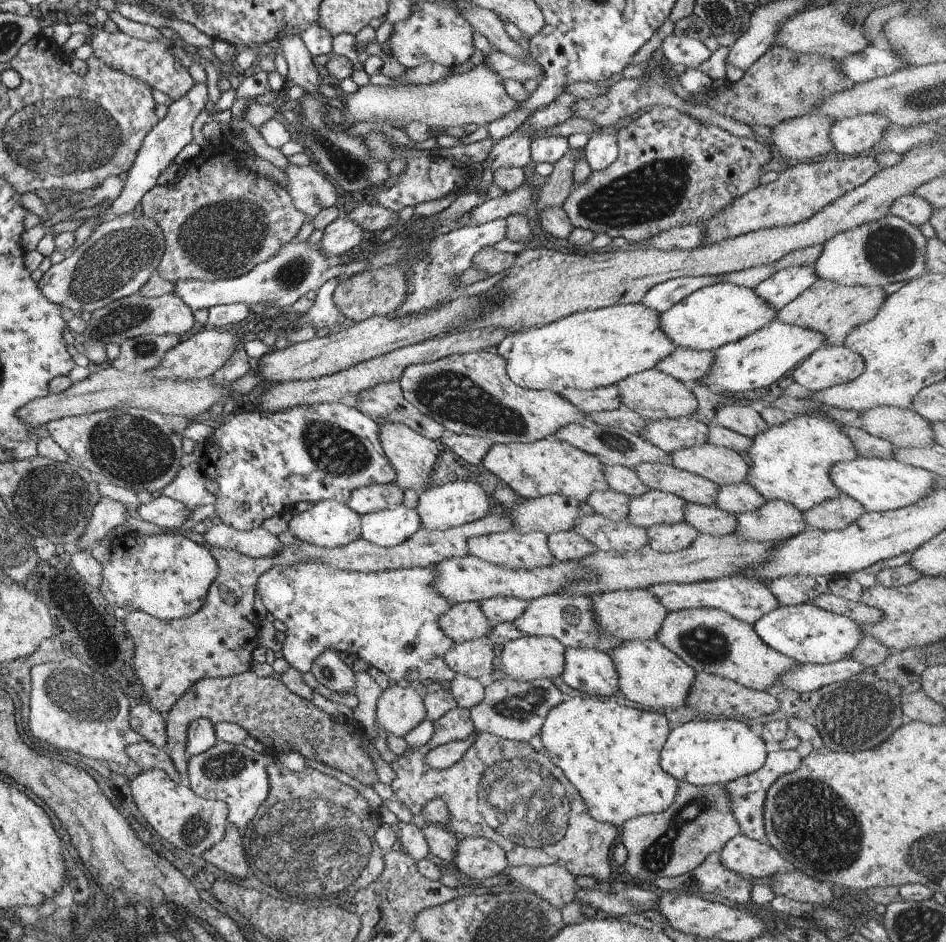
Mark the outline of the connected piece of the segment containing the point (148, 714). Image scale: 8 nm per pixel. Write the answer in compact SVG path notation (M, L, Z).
M138 703L129 710L132 730L142 736L143 741L154 744L157 748L165 748L167 744L166 720L156 708L150 704Z

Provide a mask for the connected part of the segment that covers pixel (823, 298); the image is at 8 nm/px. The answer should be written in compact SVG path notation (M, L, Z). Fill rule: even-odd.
M818 279L798 298L781 308L777 320L787 325L800 325L821 332L825 336L825 346L842 345L850 331L870 322L878 314L887 298L884 287L846 286L834 281Z

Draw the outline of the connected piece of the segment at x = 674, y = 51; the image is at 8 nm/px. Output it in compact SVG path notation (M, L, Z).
M675 36L666 37L658 55L668 64L684 64L687 68L700 66L710 58L710 50L698 38Z

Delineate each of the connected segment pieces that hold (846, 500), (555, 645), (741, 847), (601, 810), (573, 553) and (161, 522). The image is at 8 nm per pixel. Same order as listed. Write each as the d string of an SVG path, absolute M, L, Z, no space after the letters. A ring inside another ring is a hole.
M842 494L835 499L825 500L803 513L806 527L835 531L848 528L864 513L865 508L855 498Z
M528 636L506 642L498 667L518 682L552 679L564 670L565 647L552 636Z
M736 835L722 847L720 860L730 870L753 881L768 880L778 872L786 872L786 859L772 845Z
M581 694L580 696L572 698L572 700L568 700L568 702L563 702L559 706L552 708L545 719L544 726L542 726L542 730L539 735L544 743L544 752L548 754L548 758L554 762L554 765L563 771L563 774L567 776L570 782L572 782L572 785L576 786L582 799L588 806L588 813L590 816L592 816L596 821L616 825L620 830L621 826L627 820L650 813L664 812L665 810L668 810L668 807L674 802L676 793L678 792L679 781L677 781L673 776L670 776L670 774L660 766L660 753L662 752L663 746L666 744L670 733L671 729L670 726L668 726L668 719L664 714L638 710L628 706L621 706L616 702L612 702L612 700L600 700L600 698L596 698L593 695Z
M561 531L550 534L548 548L556 561L574 561L584 558L588 554L594 554L597 548L592 542L586 541L580 534L574 531Z
M161 495L148 504L140 504L136 508L136 516L162 528L180 528L189 519L191 512L182 502Z

